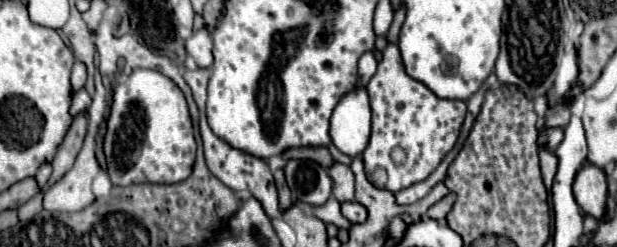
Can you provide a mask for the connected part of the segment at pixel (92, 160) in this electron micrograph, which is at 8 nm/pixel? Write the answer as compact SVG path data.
M89 133L73 169L65 173L65 177L59 183L45 189L45 209L75 213L91 205L95 201L91 181L97 175L97 171L99 163L95 157L95 137L93 133Z

